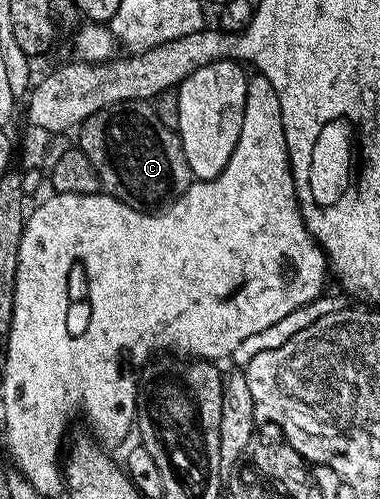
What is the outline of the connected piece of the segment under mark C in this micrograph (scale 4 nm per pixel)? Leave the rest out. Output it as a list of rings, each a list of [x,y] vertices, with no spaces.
[[[146,101],[100,109],[77,128],[76,147],[92,161],[105,194],[113,195],[127,207],[157,213],[177,203],[190,187],[192,176],[177,130],[151,115],[151,104]]]

